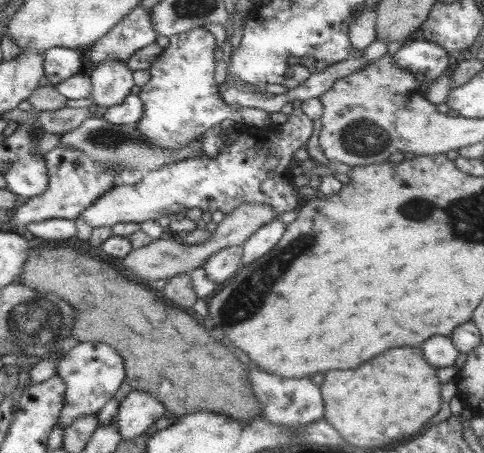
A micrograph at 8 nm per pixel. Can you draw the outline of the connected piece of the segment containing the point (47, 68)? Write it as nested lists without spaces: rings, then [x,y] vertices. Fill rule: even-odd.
[[[53,47],[43,54],[44,75],[49,82],[47,86],[54,87],[65,79],[84,71],[84,53],[81,50],[73,50],[65,47]]]

